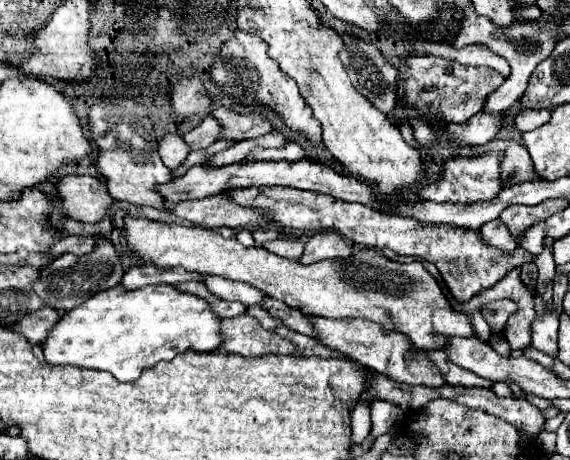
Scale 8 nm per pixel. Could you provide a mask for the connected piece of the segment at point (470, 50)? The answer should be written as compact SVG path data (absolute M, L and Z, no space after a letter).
M415 44L415 50L419 54L435 54L435 56L441 56L447 60L455 60L455 62L479 62L481 66L495 68L505 78L509 76L507 60L503 56L497 56L483 44L469 44L465 48L453 48L447 44Z

